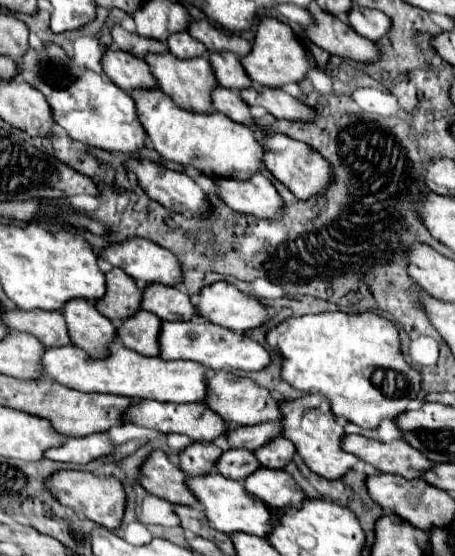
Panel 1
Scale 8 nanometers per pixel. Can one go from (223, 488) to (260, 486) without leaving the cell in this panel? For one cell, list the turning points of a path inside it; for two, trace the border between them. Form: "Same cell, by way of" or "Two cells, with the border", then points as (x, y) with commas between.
Two cells, with the border (243, 482), (243, 486), (250, 495), (255, 495), (255, 498), (269, 505), (274, 511)

